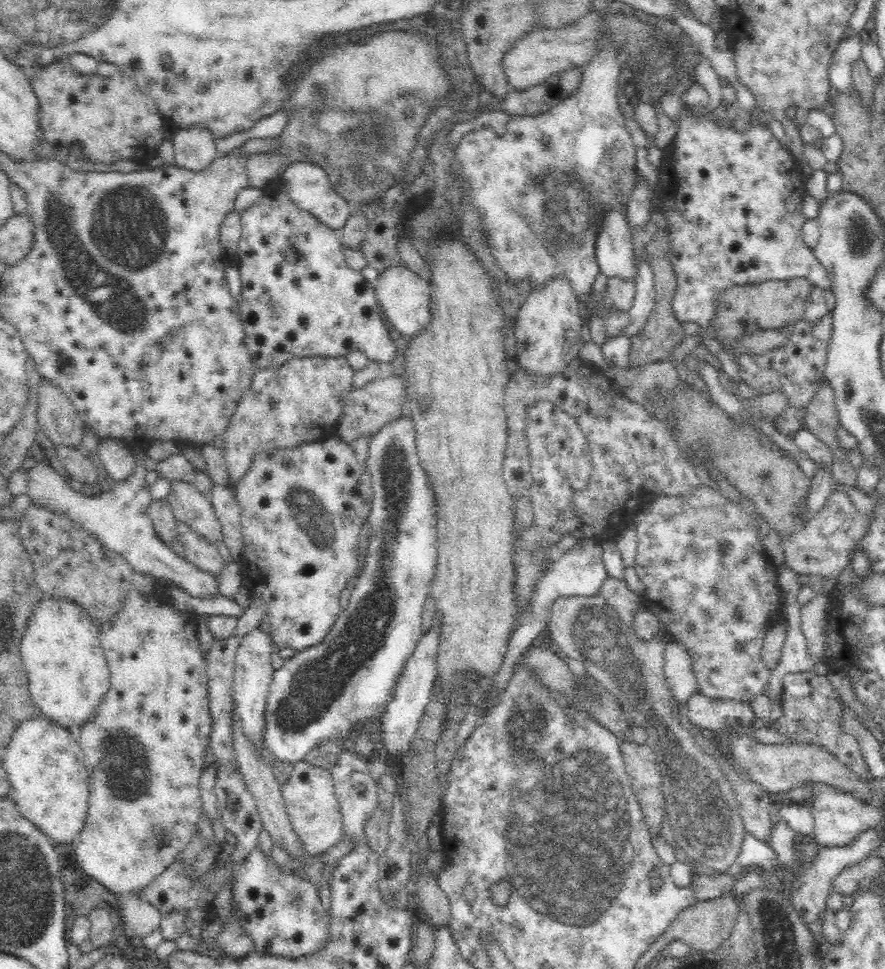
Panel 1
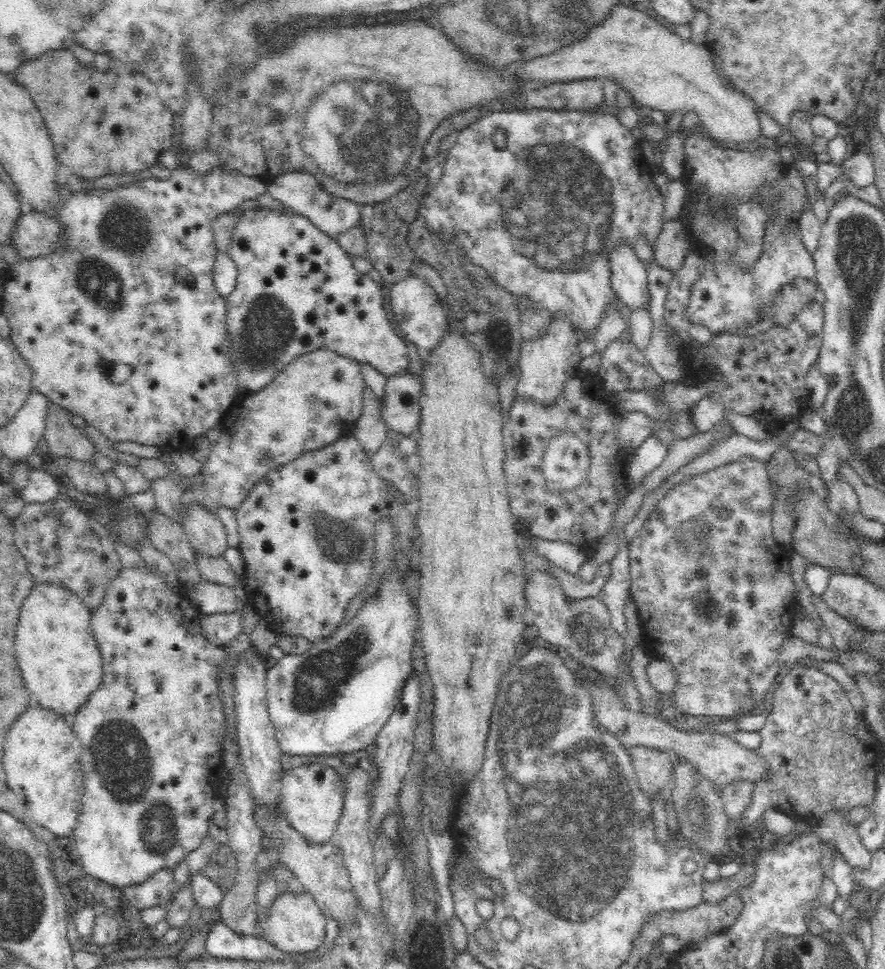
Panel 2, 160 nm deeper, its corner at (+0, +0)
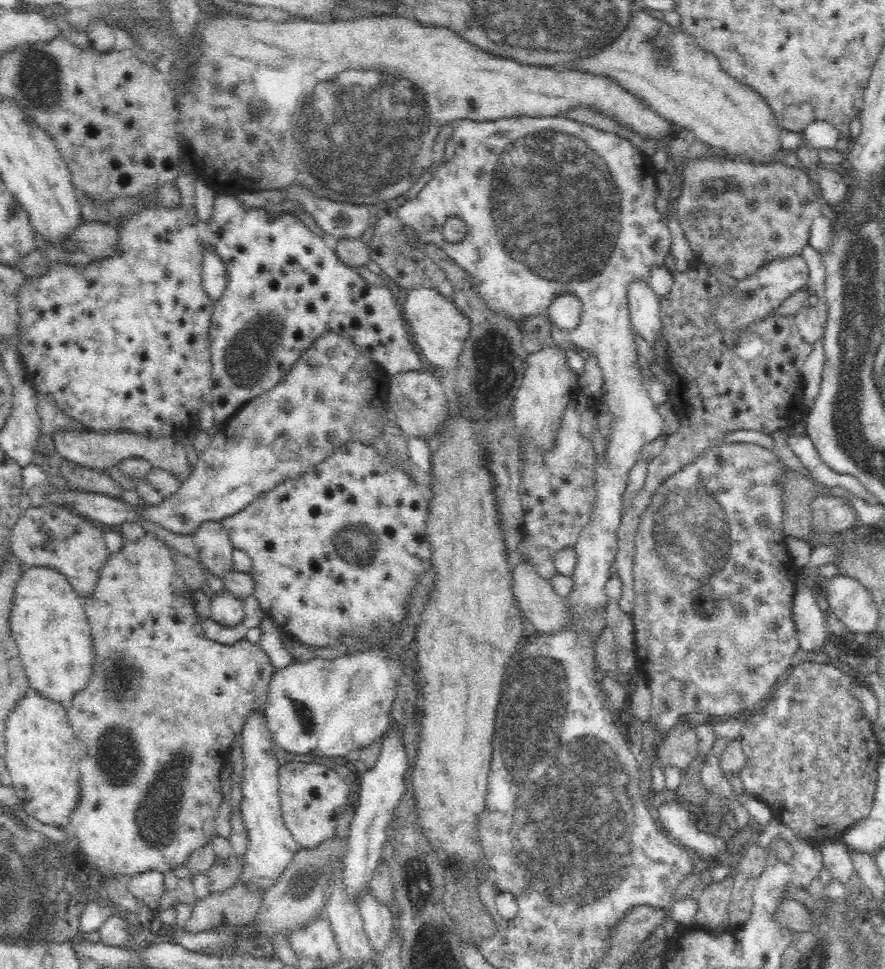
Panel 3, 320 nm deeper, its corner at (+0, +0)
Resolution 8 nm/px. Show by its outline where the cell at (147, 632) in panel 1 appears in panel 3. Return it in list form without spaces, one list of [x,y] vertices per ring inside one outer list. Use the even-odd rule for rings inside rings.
[[[147,533],[137,542],[127,541],[120,554],[112,554],[108,564],[101,570],[93,597],[85,600],[85,613],[95,642],[96,664],[90,686],[74,698],[67,712],[69,725],[78,743],[81,776],[81,799],[77,810],[70,818],[70,824],[74,826],[78,838],[77,846],[85,856],[83,857],[84,862],[87,862],[85,864],[96,868],[100,874],[108,878],[113,878],[116,874],[132,876],[148,871],[164,873],[174,870],[185,863],[193,852],[202,848],[208,838],[215,835],[214,821],[222,801],[218,779],[224,766],[224,760],[220,758],[221,748],[229,742],[233,731],[238,730],[238,726],[251,709],[257,706],[258,709],[265,711],[267,690],[275,670],[270,657],[260,649],[260,644],[252,643],[245,638],[232,646],[222,646],[214,639],[208,638],[201,627],[201,619],[190,601],[190,592],[191,589],[186,587],[184,579],[176,571],[174,561],[163,542]]]

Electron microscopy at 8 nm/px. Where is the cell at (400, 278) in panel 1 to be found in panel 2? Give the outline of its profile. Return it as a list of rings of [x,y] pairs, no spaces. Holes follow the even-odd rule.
[[[409,275],[394,284],[389,284],[389,287],[391,288],[389,294],[390,306],[394,312],[393,318],[398,320],[400,330],[408,341],[414,343],[421,352],[427,351],[443,336],[443,329],[446,328],[446,314],[442,310],[441,299],[426,281],[415,275]]]

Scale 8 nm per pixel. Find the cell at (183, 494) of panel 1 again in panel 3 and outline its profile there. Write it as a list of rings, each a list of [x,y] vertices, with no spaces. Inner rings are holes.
[[[204,520],[189,533],[203,564],[214,574],[232,569],[232,544],[221,521]]]

